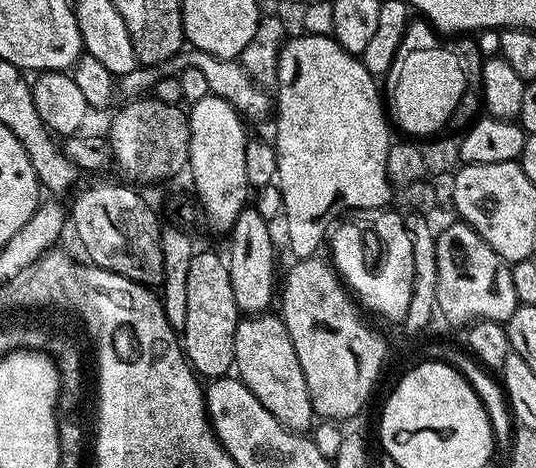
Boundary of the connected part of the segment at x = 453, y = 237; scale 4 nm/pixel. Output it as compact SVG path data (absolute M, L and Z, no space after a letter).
M462 221L447 226L441 233L438 232L435 240L435 256L437 257L437 289L435 303L440 316L451 323L469 325L478 319L495 320L506 323L520 304L517 293L514 292L513 277L510 264L507 264L499 254L490 249L488 243Z

